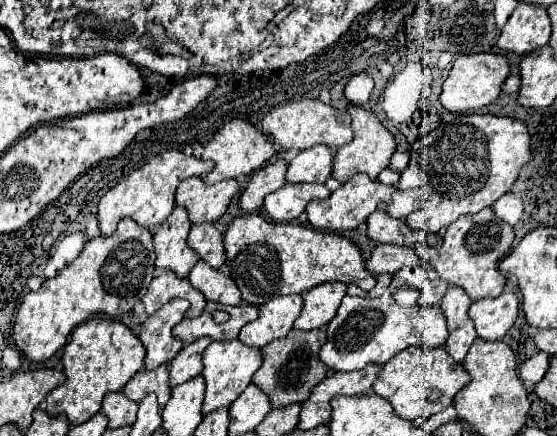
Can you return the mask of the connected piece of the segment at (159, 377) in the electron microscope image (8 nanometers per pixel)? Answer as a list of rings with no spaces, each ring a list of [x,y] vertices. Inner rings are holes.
[[[168,365],[156,367],[154,371],[140,369],[124,387],[124,393],[128,399],[134,399],[136,403],[144,399],[148,393],[154,393],[158,397],[160,407],[164,407],[170,399],[170,379],[168,379]]]

